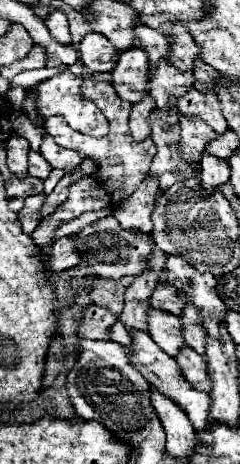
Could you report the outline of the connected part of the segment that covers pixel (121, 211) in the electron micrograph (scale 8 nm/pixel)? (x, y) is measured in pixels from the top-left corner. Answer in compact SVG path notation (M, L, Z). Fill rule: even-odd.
M151 174L145 176L143 182L137 186L137 190L115 208L113 216L119 220L123 228L135 228L137 232L149 234L153 230L151 212L157 190L159 190L159 180Z

